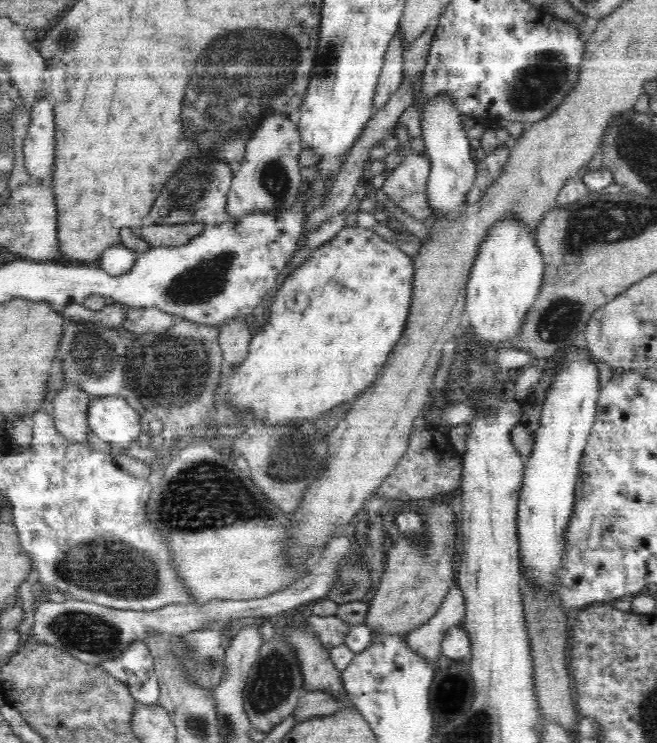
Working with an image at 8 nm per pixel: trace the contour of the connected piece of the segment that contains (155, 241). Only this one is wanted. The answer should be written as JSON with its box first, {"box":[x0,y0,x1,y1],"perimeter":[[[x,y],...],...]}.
{"box":[136,223,206,247],"perimeter":[[[201,223],[175,225],[175,226],[142,226],[136,231],[150,247],[156,246],[182,246],[189,239],[196,238],[204,231],[206,226]]]}

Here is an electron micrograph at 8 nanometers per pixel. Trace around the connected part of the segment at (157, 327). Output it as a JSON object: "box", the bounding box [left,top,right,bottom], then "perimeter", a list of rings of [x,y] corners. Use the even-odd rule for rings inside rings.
{"box":[121,308,176,334],"perimeter":[[[130,308],[121,326],[134,334],[164,334],[176,318],[175,315],[155,308]]]}

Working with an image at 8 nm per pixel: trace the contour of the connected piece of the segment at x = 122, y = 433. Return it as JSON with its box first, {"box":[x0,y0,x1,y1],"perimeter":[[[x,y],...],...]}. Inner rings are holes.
{"box":[87,396,142,448],"perimeter":[[[121,396],[90,399],[87,412],[89,429],[104,442],[126,448],[142,434],[142,417]]]}

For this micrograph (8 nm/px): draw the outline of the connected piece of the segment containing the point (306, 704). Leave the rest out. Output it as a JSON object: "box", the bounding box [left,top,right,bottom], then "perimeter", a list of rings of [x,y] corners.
{"box":[293,690,342,722],"perimeter":[[[323,690],[304,691],[293,711],[296,722],[335,714],[342,705],[333,696],[334,694]]]}

